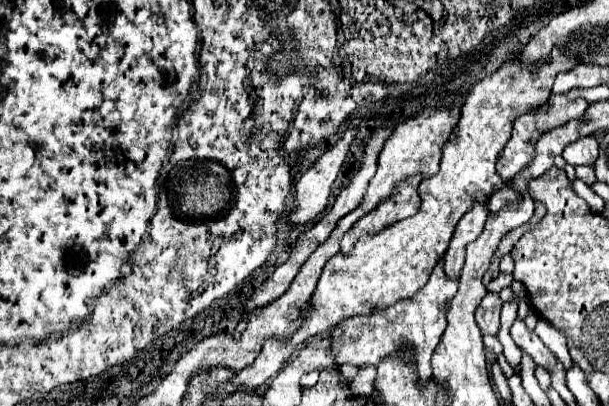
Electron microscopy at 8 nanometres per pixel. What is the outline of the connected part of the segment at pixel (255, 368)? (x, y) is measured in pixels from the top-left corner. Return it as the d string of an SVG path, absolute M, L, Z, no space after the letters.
M556 47L552 49L550 65L534 65L524 69L516 61L510 61L502 65L494 75L482 79L468 93L462 105L458 139L456 143L444 145L440 171L430 179L424 179L420 185L420 211L410 219L402 219L400 223L390 225L378 235L362 237L346 257L334 255L322 271L312 299L310 315L292 335L290 343L268 339L256 363L236 373L232 381L236 385L252 385L252 389L260 389L282 369L284 361L292 355L296 345L304 343L306 339L320 335L334 325L340 325L346 317L368 315L374 309L386 309L400 299L414 297L414 293L426 285L430 273L444 257L450 245L450 237L454 235L454 225L458 225L464 213L470 211L470 205L474 205L474 201L482 201L486 193L496 193L498 189L506 187L506 181L502 181L502 177L496 173L496 161L506 141L510 139L514 119L546 103L556 75L570 71L574 65L576 61L566 57Z

